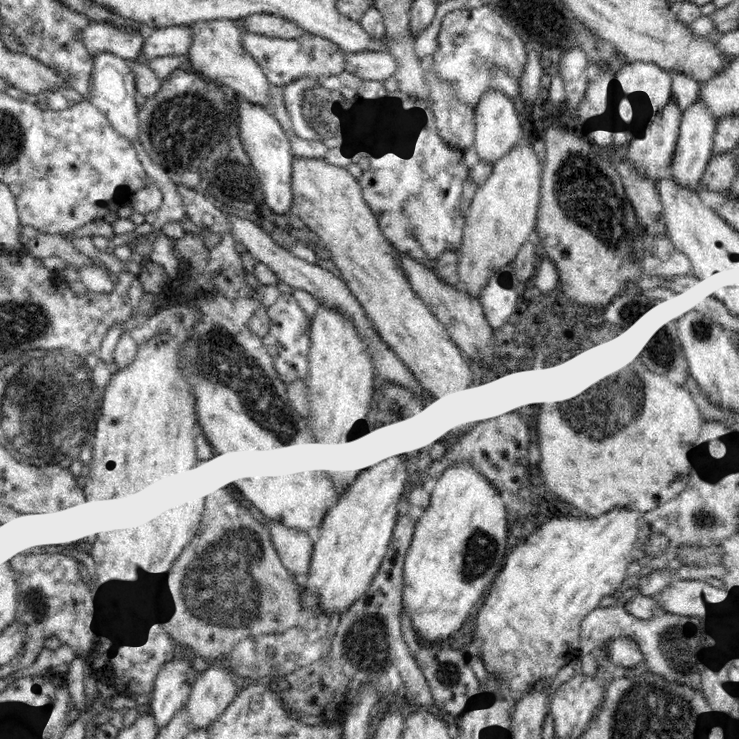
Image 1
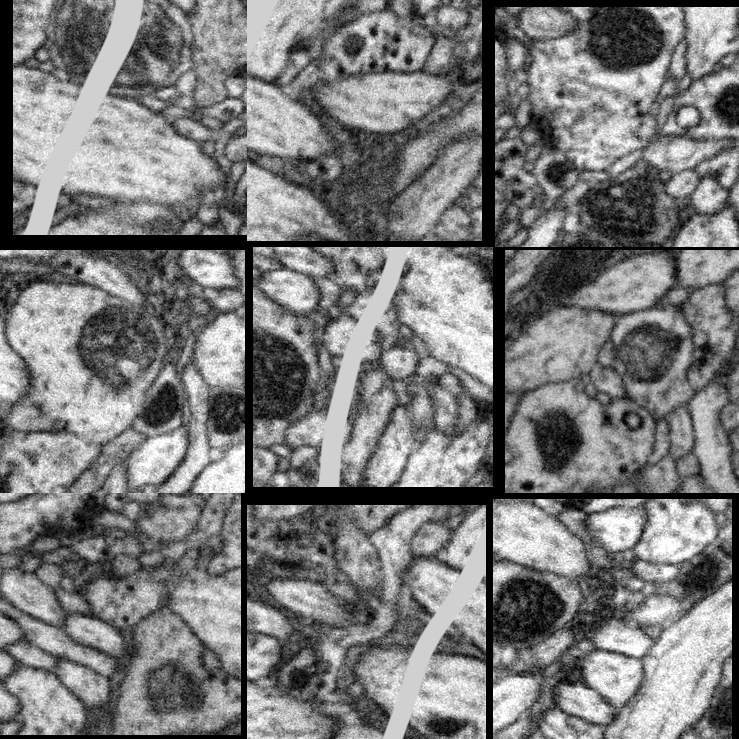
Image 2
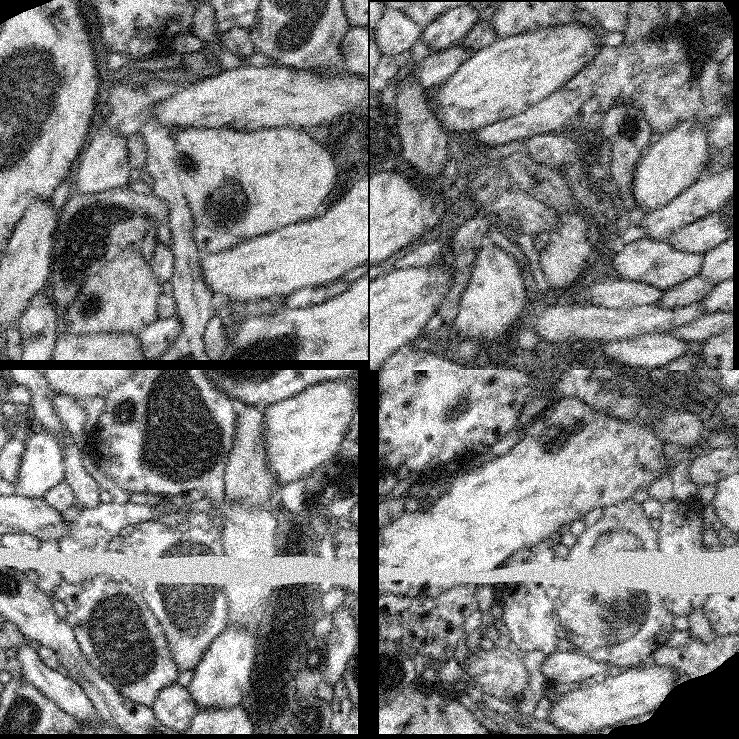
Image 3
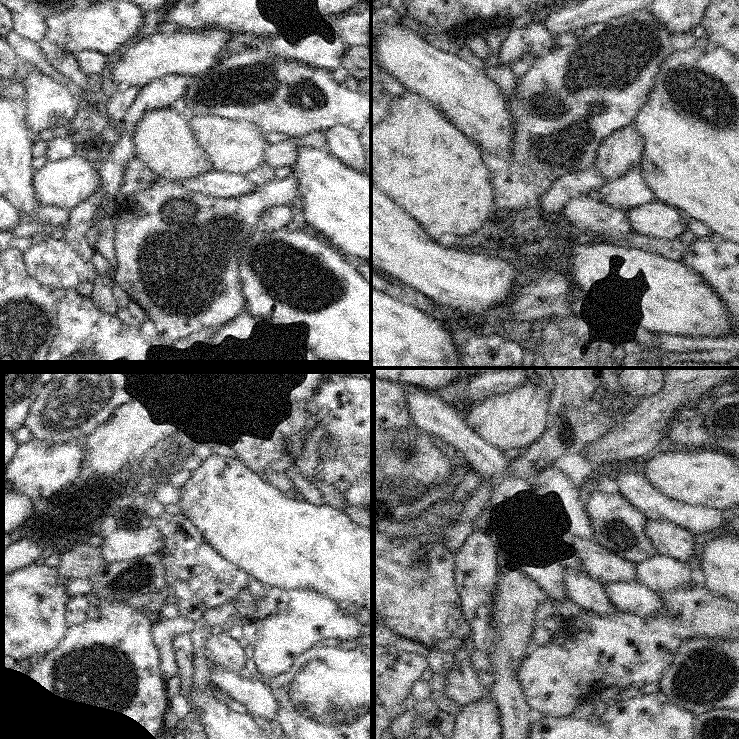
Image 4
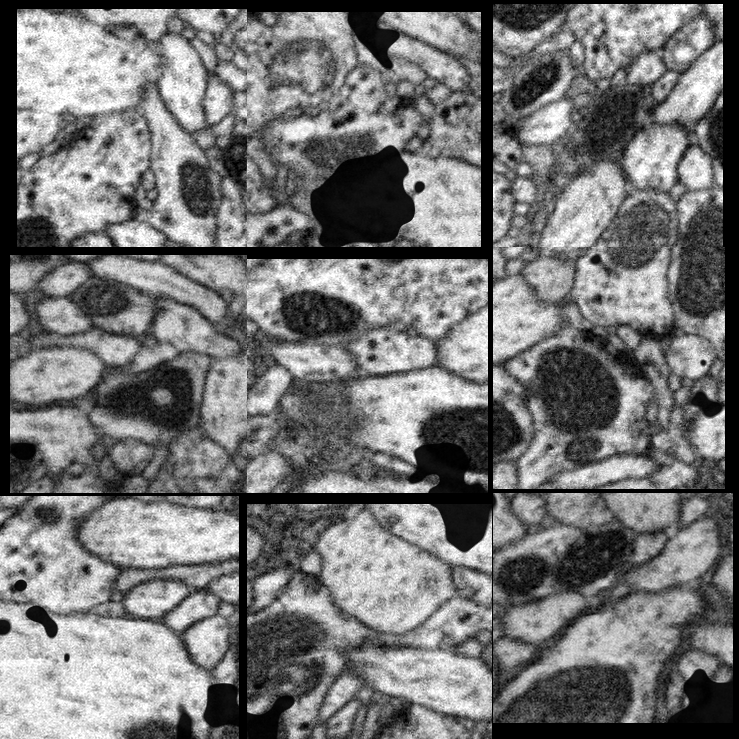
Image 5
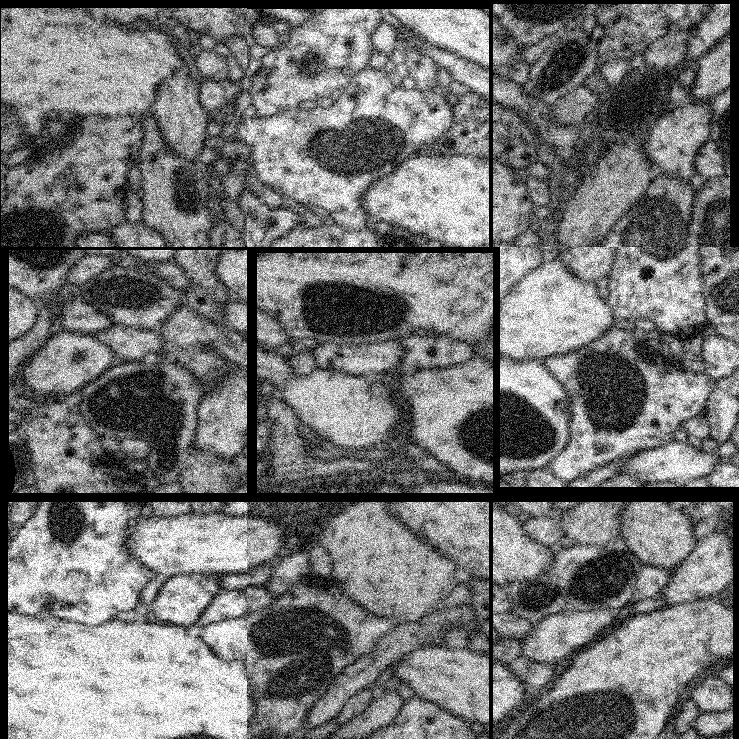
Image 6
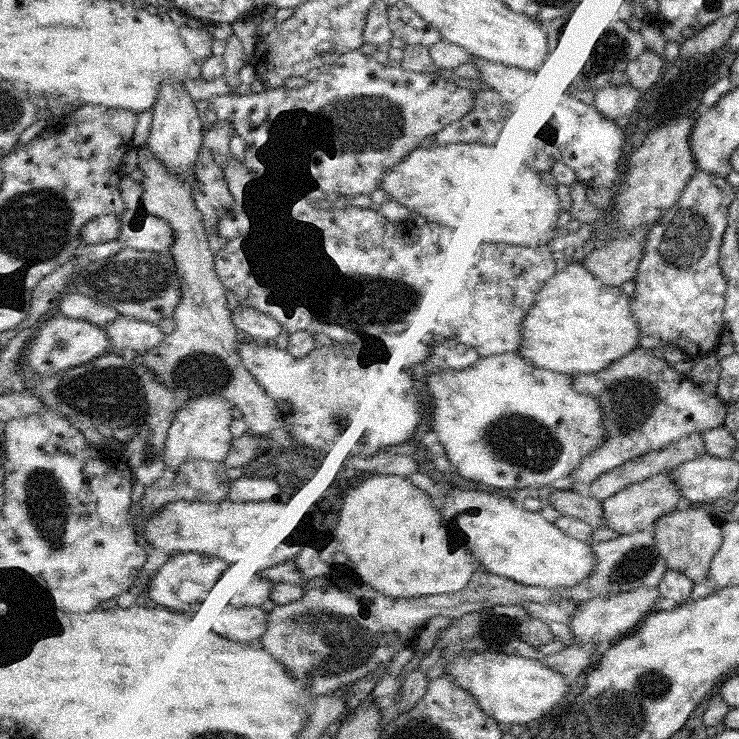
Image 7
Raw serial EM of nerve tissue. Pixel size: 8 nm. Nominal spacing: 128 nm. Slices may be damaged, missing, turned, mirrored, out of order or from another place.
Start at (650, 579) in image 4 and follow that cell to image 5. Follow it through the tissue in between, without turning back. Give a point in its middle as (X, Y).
(62, 283)

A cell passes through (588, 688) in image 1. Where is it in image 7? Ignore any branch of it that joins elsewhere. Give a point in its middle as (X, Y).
(187, 580)

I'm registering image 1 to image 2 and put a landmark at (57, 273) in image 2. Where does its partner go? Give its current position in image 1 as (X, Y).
(525, 453)

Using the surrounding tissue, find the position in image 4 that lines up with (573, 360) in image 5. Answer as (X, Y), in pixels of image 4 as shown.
(160, 294)

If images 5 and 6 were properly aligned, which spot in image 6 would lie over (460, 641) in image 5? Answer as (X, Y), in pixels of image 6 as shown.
(457, 639)

